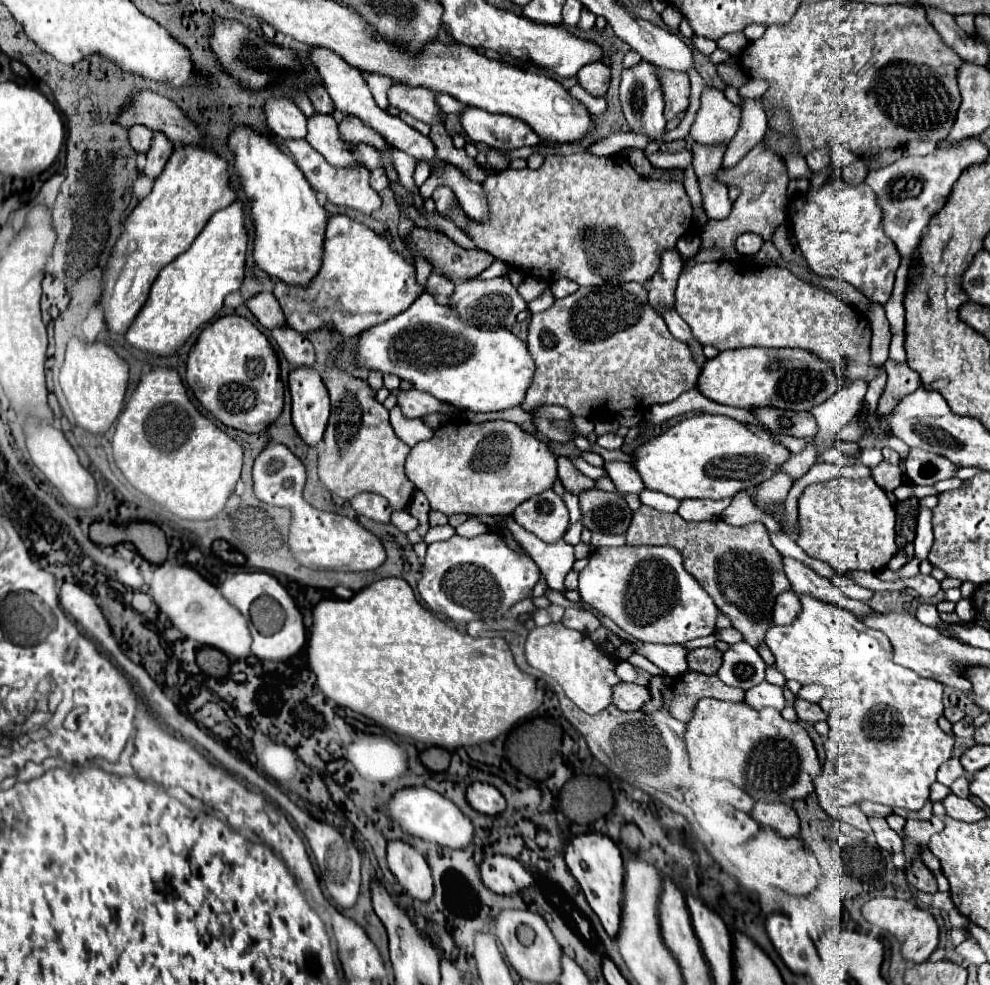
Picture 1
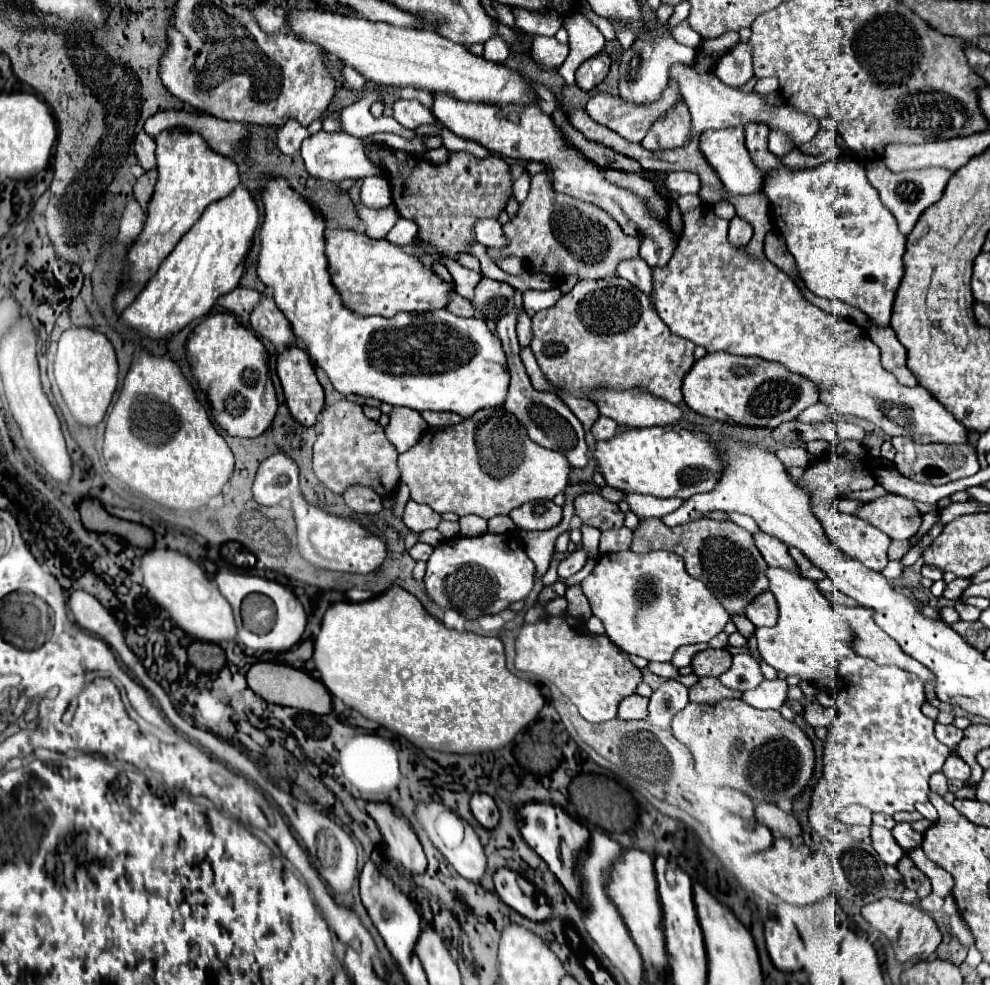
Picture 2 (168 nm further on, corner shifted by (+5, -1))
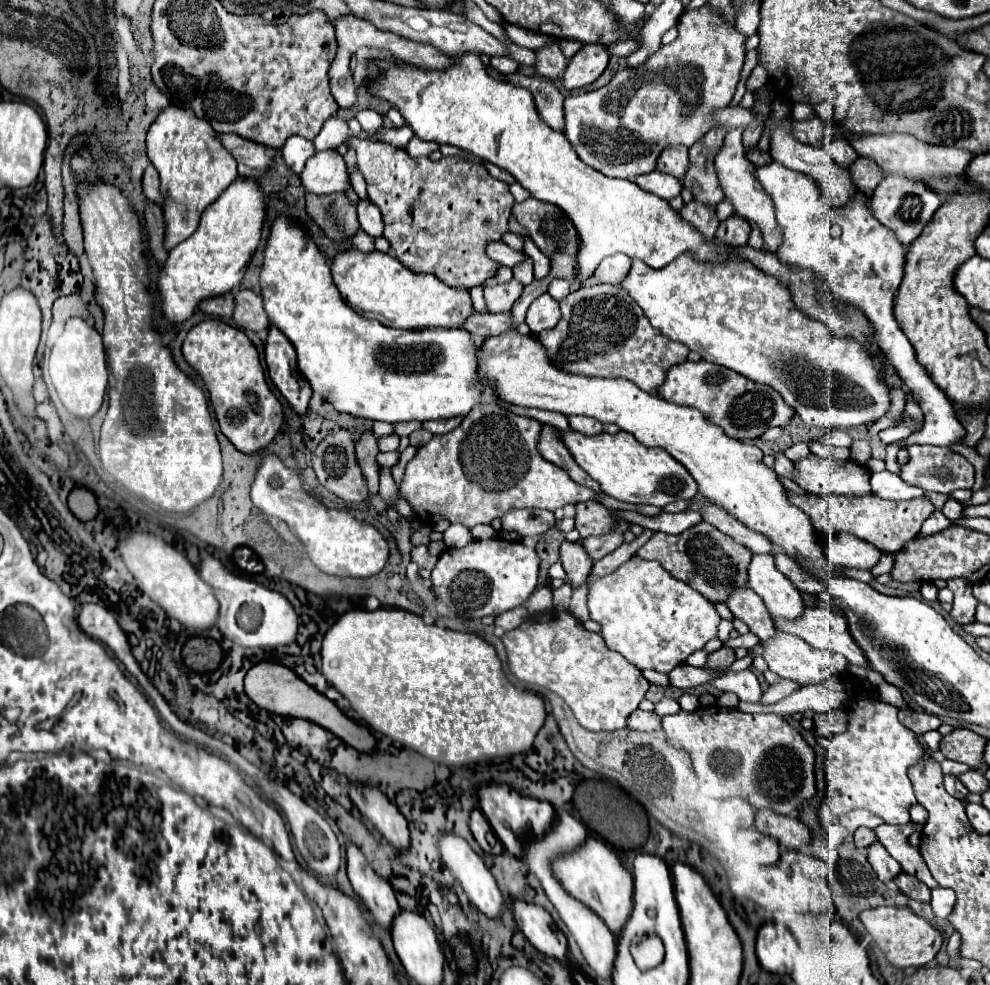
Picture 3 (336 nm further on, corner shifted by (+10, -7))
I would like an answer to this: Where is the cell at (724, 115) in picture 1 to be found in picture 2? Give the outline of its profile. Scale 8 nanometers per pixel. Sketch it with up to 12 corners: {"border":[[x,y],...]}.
{"border":[[743,126],[705,130],[699,150],[731,196],[761,192]]}

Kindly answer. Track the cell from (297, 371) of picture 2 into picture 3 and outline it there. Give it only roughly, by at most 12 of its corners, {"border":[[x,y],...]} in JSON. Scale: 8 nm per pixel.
{"border":[[268,328],[264,358],[274,386],[304,414],[312,396],[290,340]]}

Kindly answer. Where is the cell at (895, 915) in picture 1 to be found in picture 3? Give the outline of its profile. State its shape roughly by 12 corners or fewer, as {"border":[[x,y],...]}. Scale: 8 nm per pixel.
{"border":[[878,906],[862,924],[896,968],[926,966],[940,932],[912,908]]}

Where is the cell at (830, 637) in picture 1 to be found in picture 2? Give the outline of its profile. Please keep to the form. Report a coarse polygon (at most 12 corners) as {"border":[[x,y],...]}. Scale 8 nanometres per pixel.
{"border":[[769,568],[763,660],[835,696],[809,822],[929,800],[951,750],[923,682],[853,650],[813,580]]}

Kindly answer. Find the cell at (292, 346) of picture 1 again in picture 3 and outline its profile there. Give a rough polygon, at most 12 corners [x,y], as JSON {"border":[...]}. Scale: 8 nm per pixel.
{"border":[[252,290],[234,294],[234,322],[264,340],[270,322]]}

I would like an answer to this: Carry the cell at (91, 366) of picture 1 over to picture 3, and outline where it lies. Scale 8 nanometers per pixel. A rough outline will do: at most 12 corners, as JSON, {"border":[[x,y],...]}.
{"border":[[70,318],[52,346],[62,404],[88,418],[108,384],[94,326]]}

